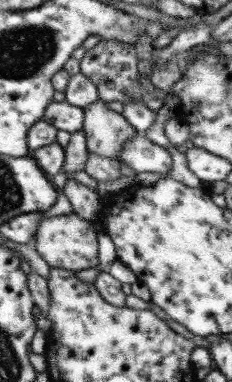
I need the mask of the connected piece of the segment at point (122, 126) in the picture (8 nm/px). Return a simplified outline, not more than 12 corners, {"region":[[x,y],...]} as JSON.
{"region":[[104,100],[84,108],[92,154],[118,160],[140,133]]}

